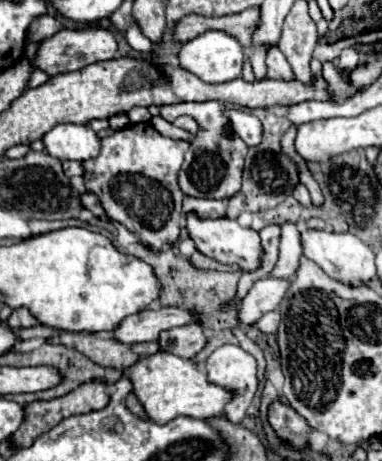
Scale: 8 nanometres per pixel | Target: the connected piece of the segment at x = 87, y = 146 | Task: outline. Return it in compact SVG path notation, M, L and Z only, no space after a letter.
M57 124L45 136L47 154L59 160L91 160L101 152L101 138L87 124Z

